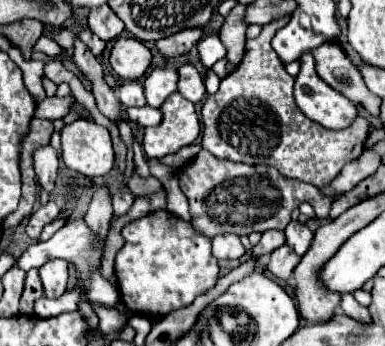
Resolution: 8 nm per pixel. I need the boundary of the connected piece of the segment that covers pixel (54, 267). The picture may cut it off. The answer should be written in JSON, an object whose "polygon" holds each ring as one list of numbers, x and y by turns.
{"polygon":[[52,259,40,267,40,279,44,285,44,295,50,299,60,297,66,291,68,263,64,259]]}

